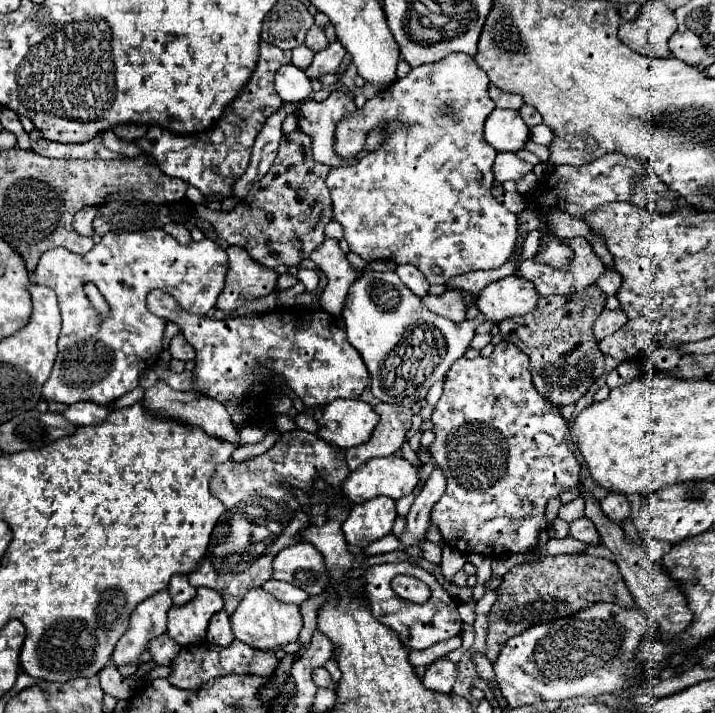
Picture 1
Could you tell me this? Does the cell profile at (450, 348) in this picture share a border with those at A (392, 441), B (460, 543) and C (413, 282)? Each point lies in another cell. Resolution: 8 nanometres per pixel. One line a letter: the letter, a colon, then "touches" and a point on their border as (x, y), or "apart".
A: touches (396, 403)
B: touches (450, 366)
C: touches (406, 286)

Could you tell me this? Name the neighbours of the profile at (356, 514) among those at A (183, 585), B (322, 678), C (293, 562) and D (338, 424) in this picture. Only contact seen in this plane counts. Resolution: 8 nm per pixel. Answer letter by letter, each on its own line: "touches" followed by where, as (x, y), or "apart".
A: apart
B: apart
C: apart
D: apart

